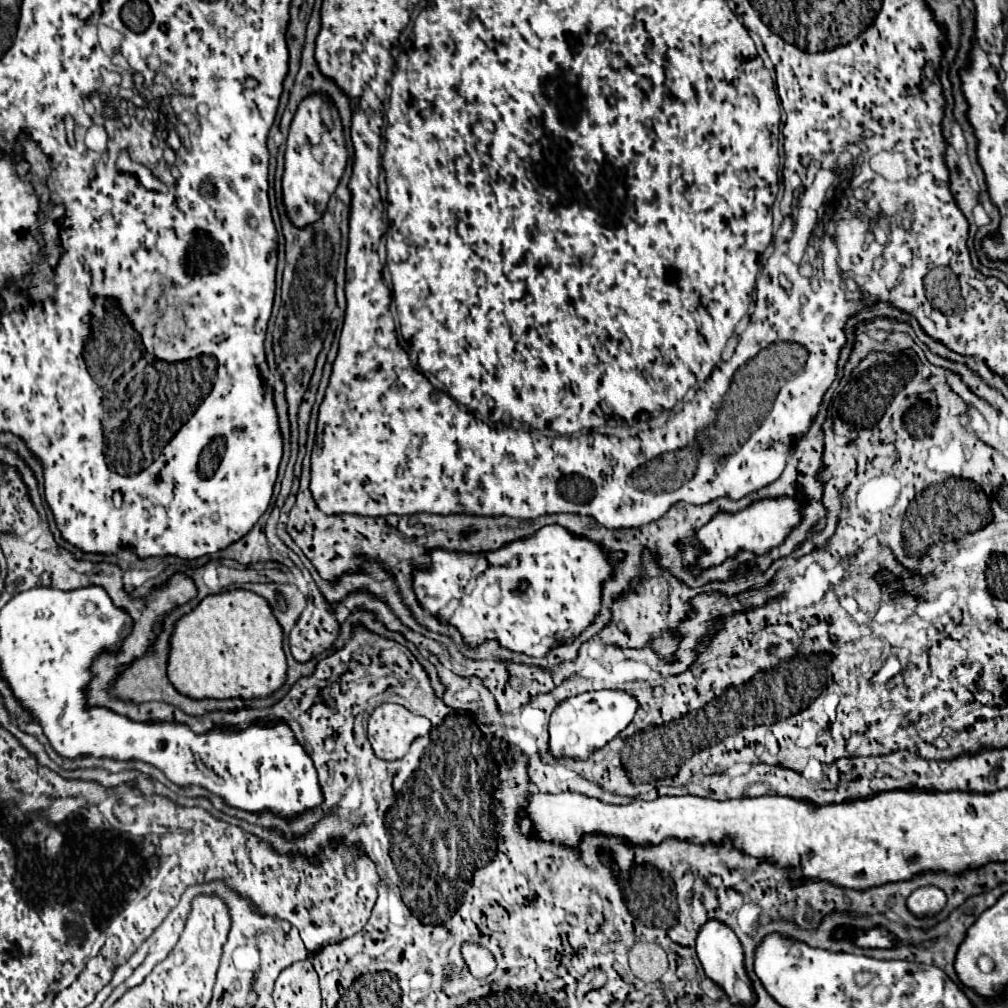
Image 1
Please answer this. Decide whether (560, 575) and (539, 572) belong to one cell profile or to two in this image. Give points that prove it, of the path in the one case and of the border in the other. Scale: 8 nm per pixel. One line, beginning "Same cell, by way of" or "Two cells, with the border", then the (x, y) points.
Same cell, by way of (550, 572)

